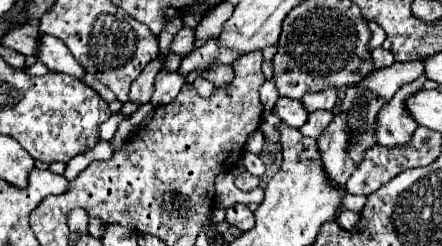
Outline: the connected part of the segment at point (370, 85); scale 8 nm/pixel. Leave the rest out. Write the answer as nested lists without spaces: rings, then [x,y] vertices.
[[[415,59],[409,63],[393,63],[389,67],[377,69],[375,73],[367,75],[361,83],[361,91],[371,91],[381,101],[391,101],[391,97],[407,83],[415,81],[425,73],[425,59]]]

